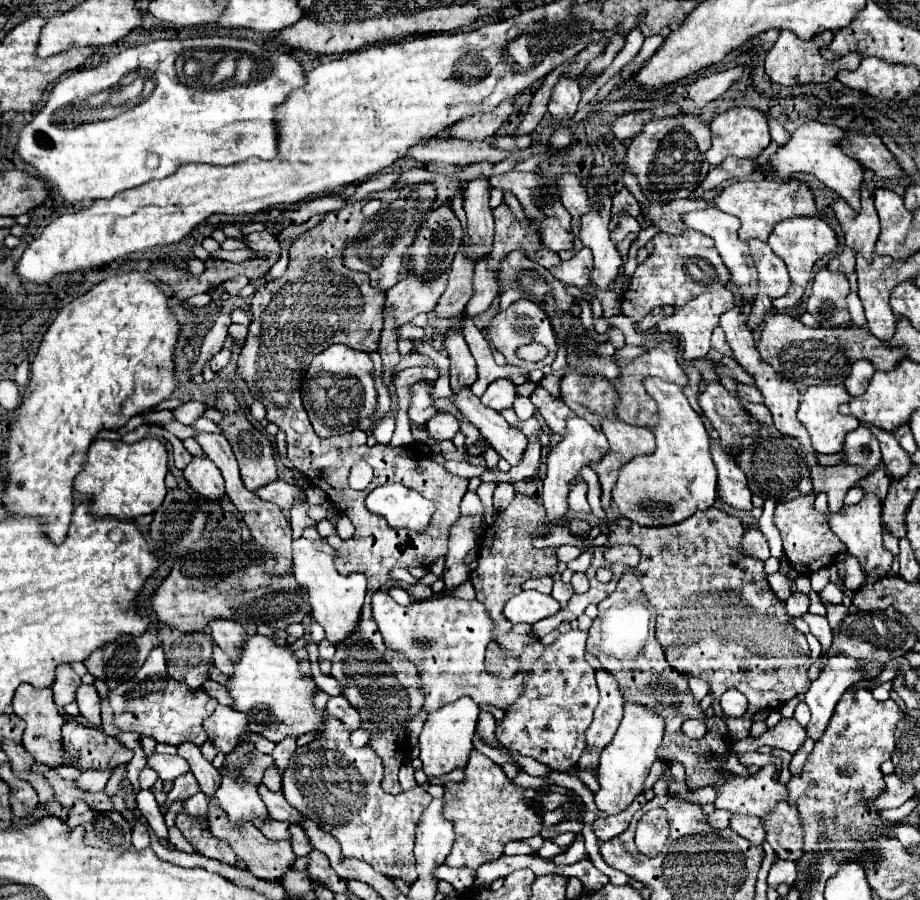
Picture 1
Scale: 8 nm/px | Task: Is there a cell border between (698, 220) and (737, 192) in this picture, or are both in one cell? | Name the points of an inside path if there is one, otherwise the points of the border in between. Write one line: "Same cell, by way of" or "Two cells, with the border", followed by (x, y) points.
Two cells, with the border (712, 203), (718, 209), (724, 211), (724, 213), (733, 215), (740, 220), (739, 238), (742, 241), (748, 242)

